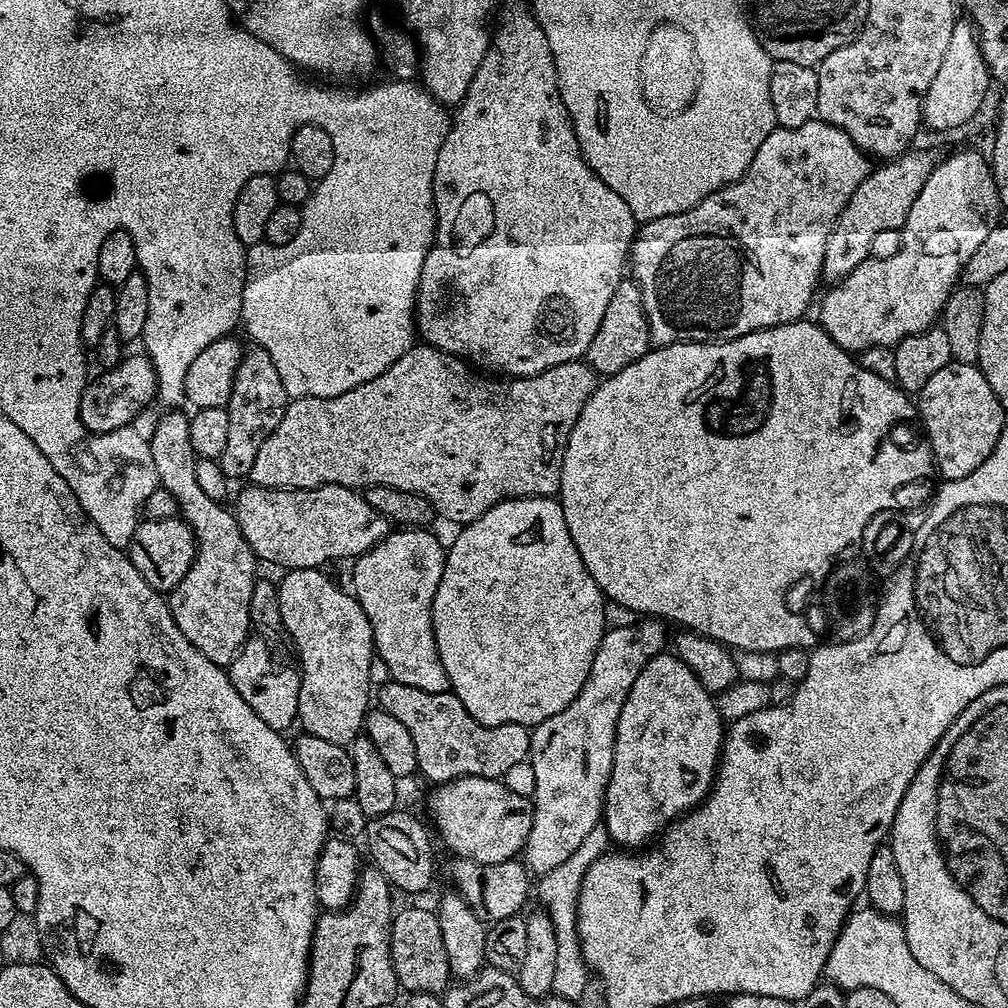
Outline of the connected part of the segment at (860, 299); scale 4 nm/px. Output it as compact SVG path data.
M956 152L953 156L946 157L945 160L943 157L937 163L936 169L930 174L930 178L926 178L926 186L922 186L922 194L918 194L918 198L914 198L914 206L910 206L910 210L906 214L906 222L904 227L900 229L900 249L898 254L894 254L894 258L886 258L885 260L873 260L871 258L863 260L861 264L854 266L854 270L850 270L850 274L846 274L846 278L835 281L829 287L832 289L825 294L824 301L820 304L820 317L818 317L820 327L826 330L826 334L830 334L830 338L836 345L853 354L865 352L874 346L893 349L902 338L906 338L910 334L925 332L927 328L933 327L941 319L950 294L957 287L961 277L963 277L966 262L970 262L970 254L974 254L974 250L978 250L978 246L982 246L983 240L986 239L986 234L990 234L990 230L996 225L1001 215L1002 205L998 198L996 183L992 177L992 170L985 153L983 156L980 152Z

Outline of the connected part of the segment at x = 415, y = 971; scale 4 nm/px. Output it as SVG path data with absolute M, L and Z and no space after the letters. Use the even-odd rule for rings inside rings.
M404 908L392 918L390 958L394 966L397 985L408 994L440 994L453 979L450 962L446 958L446 945L442 943L442 926L436 912L428 908Z

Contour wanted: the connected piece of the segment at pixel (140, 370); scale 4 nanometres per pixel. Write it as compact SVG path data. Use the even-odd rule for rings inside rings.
M125 355L116 362L121 364L116 364L109 372L102 373L93 384L92 381L85 383L84 393L80 395L80 416L89 431L112 431L131 425L136 415L145 411L155 401L156 371L147 355L139 355Z

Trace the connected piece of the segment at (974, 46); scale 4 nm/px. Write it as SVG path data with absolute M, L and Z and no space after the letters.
M968 22L956 23L950 34L950 43L946 46L946 54L938 66L938 74L934 74L930 86L924 91L920 107L923 123L927 127L929 124L936 132L970 123L979 114L988 96L988 84L992 83L991 71L980 49L977 29Z

